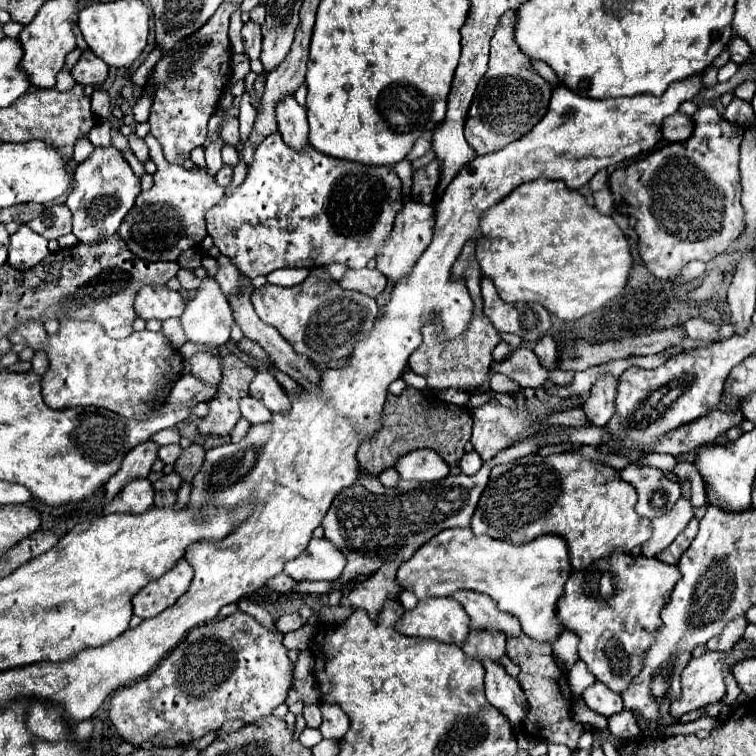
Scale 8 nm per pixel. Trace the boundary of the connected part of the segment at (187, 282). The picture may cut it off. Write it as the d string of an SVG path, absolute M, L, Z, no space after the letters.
M179 270L177 278L179 278L179 282L181 282L181 286L183 286L185 290L195 290L195 288L199 286L199 282L201 282L201 280L199 280L193 272L189 272L189 270Z

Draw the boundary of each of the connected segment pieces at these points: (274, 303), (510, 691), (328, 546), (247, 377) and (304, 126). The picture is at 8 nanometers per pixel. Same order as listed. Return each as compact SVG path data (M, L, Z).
M313 276L297 286L281 288L265 284L255 288L251 294L257 316L277 328L277 332L295 348L297 354L307 356L317 364L327 364L331 360L347 358L355 344L369 332L373 320L377 318L377 302L361 292L343 290L337 282L323 282Z
M481 660L485 668L485 694L489 704L499 708L513 728L519 728L527 714L527 700L523 696L523 690L519 682L507 674L507 670L501 664L493 664L493 660Z
M313 538L301 556L285 564L285 574L293 580L337 580L345 568L345 554L325 538Z
M237 356L223 358L223 378L217 396L209 402L209 414L199 422L201 434L229 436L237 420L241 418L239 400L249 394L249 384L255 376L251 366L245 366Z
M285 96L277 104L277 124L289 148L293 148L295 152L305 152L309 148L307 112L295 102L293 96Z

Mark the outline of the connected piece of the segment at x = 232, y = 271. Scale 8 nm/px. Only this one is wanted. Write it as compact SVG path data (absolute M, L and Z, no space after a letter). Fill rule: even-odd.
M219 256L217 264L219 264L219 270L215 274L215 280L219 282L225 296L235 296L241 288L241 272L225 256Z

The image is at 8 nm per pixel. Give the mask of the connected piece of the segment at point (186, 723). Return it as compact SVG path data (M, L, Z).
M237 610L229 618L193 628L149 676L113 692L109 700L109 720L123 740L133 746L147 740L155 746L189 744L211 730L219 730L227 720L239 718L253 724L269 716L279 704L285 702L291 680L291 660L287 656L287 648L283 646L283 634L267 630L253 616Z

